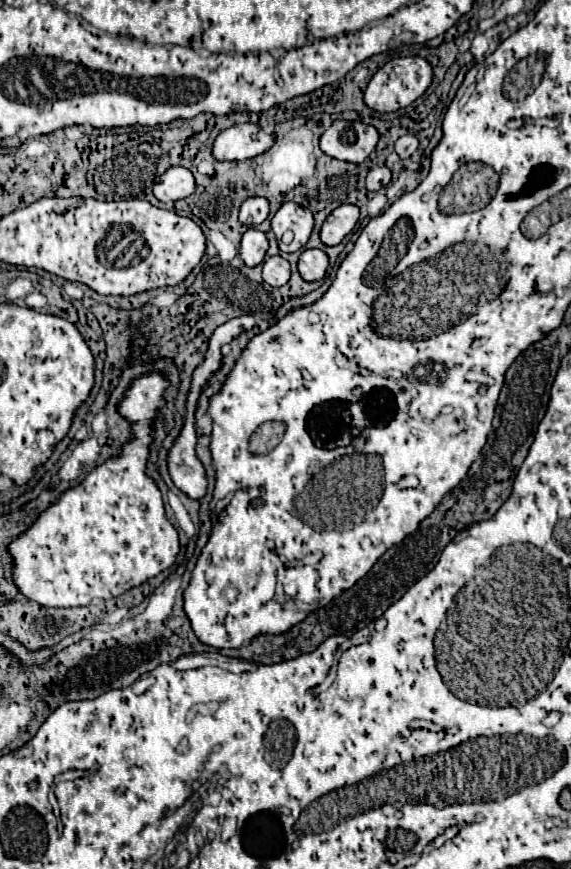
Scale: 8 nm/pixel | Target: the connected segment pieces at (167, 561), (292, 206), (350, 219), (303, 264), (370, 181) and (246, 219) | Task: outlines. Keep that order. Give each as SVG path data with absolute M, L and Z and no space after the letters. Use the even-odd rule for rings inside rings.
M147 372L135 378L127 390L127 396L123 396L117 404L121 418L131 422L131 440L121 446L121 452L117 456L93 468L85 476L85 482L63 492L35 518L35 522L21 536L17 536L7 546L7 552L13 558L13 582L23 596L39 602L41 606L87 606L95 598L121 596L133 586L141 586L149 578L155 578L159 572L175 564L179 554L179 534L165 516L161 490L147 474L147 458L153 442L151 432L155 422L161 418L161 410L165 406L165 390L169 386L169 378L161 372Z
M287 202L273 216L271 230L275 232L281 252L297 252L307 244L307 240L313 232L313 214L295 202ZM285 230L293 230L293 234L295 234L295 240L289 246L281 244L281 236Z
M345 204L339 206L337 210L333 210L323 228L321 228L321 242L325 246L337 246L357 224L359 220L359 208L353 204Z
M305 250L299 258L299 274L305 282L317 282L325 276L329 258L323 250Z
M375 166L369 170L367 174L367 190L369 192L377 192L381 188L385 188L391 182L391 172L387 166Z
M247 198L239 212L239 222L245 226L257 226L269 216L269 200L267 198Z

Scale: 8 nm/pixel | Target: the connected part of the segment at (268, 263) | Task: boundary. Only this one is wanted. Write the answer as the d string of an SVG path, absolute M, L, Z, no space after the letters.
M271 256L263 262L263 280L273 286L273 288L281 288L289 282L291 270L289 270L289 262L281 256Z

